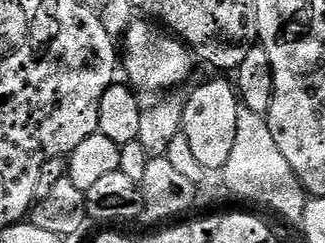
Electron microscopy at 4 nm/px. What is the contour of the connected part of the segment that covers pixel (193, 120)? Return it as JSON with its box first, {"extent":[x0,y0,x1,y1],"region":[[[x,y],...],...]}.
{"extent":[181,78,241,174],"region":[[[227,78],[219,79],[223,80],[207,80],[204,84],[197,85],[188,94],[187,100],[182,101],[181,135],[188,140],[189,151],[207,174],[222,173],[224,166],[229,162],[233,154],[233,142],[237,138],[237,114],[241,107],[234,83]]]}

